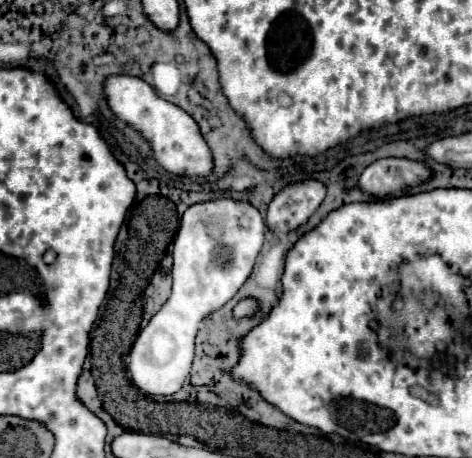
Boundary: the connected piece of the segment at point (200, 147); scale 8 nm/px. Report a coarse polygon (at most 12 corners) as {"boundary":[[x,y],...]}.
{"boundary":[[132,75],[106,77],[110,111],[174,175],[208,177],[198,123]]}

